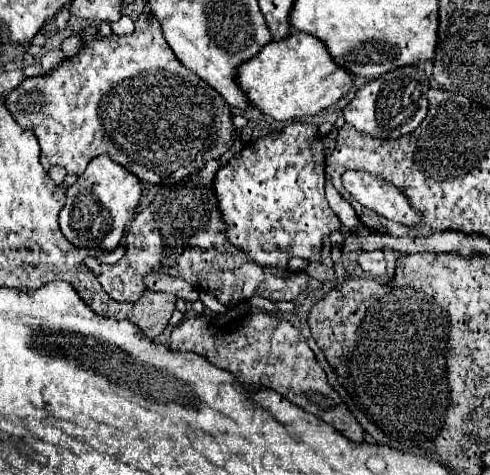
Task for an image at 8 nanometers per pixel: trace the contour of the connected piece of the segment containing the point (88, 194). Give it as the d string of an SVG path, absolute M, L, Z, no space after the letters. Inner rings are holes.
M107 154L93 158L87 170L77 182L67 188L67 202L59 214L63 236L77 248L89 248L97 252L113 252L123 236L125 224L133 218L133 212L141 198L141 182L137 176L115 164Z

